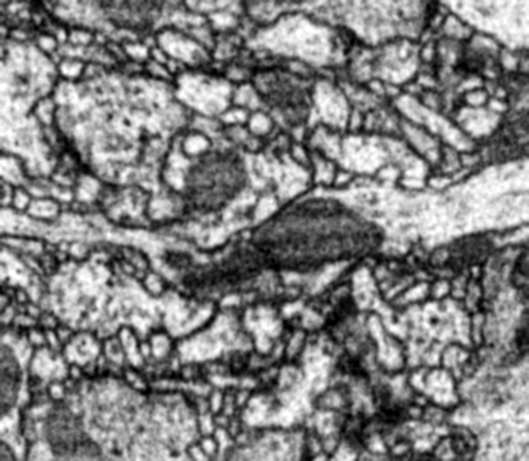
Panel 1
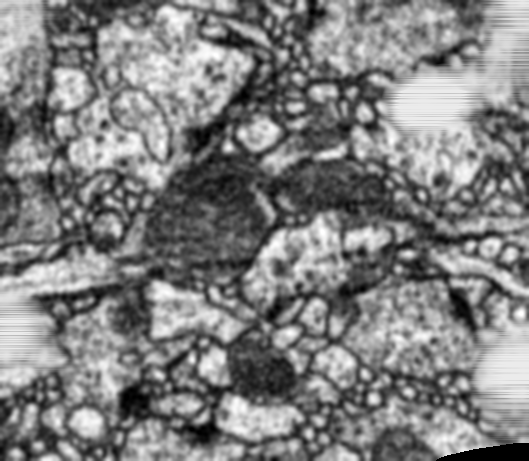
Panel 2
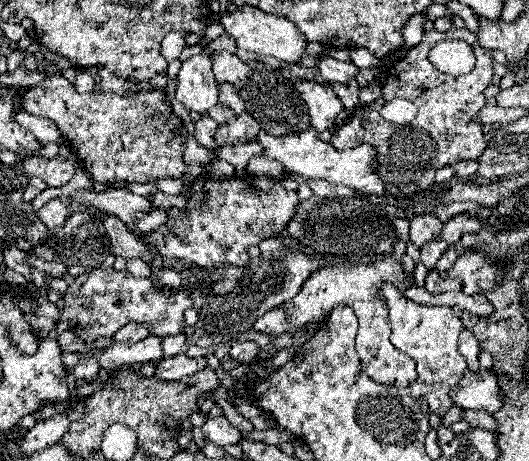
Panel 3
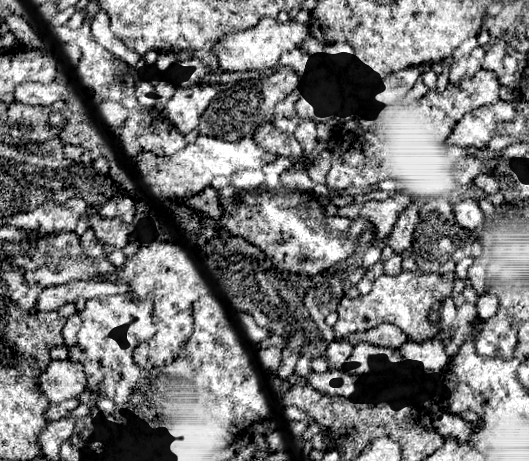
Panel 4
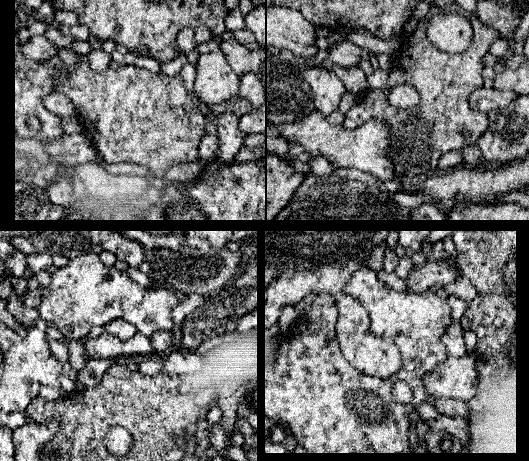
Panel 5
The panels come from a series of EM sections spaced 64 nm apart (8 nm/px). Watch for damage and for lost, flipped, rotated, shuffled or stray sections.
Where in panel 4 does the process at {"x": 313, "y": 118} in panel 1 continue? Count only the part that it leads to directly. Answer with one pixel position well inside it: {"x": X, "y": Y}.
{"x": 183, "y": 109}

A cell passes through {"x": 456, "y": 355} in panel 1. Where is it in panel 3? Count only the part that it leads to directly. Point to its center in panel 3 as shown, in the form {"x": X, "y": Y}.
{"x": 470, "y": 348}

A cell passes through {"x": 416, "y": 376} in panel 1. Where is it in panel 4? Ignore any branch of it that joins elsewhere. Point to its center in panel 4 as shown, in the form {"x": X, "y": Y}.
{"x": 65, "y": 378}

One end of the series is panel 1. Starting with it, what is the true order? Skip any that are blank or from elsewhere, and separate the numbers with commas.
1, 2, 5, 3, 4

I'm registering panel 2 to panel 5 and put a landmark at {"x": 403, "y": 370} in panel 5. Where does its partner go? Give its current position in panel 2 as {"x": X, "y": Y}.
{"x": 107, "y": 96}

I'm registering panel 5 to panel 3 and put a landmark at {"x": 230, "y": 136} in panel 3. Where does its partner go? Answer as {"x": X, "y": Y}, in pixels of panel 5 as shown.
{"x": 248, "y": 126}

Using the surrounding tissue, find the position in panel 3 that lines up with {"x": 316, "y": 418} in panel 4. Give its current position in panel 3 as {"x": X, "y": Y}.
{"x": 184, "y": 400}

